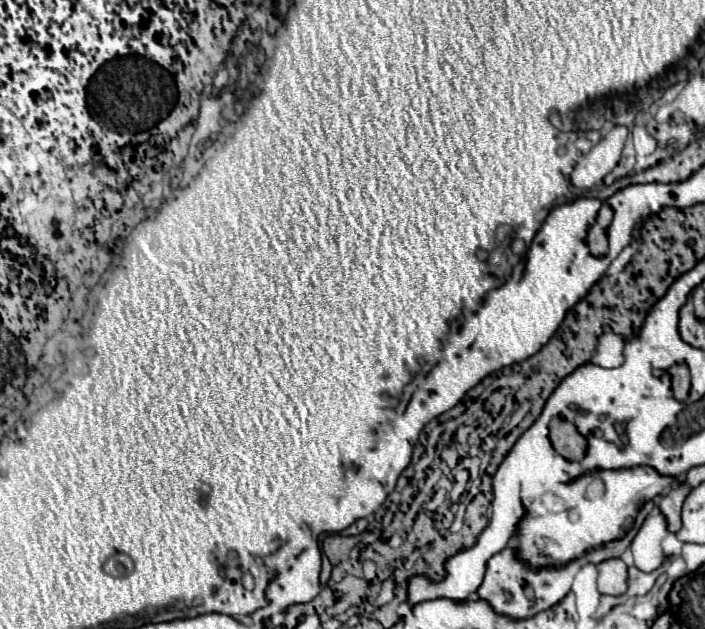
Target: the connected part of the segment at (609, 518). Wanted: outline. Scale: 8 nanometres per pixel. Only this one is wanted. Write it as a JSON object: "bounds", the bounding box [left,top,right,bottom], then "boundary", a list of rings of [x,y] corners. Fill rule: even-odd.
{"bounds":[511,466,681,568],"boundary":[[[651,466],[599,470],[587,476],[555,488],[533,480],[523,482],[521,498],[527,516],[521,520],[511,546],[533,568],[539,568],[539,564],[567,564],[603,542],[623,538],[647,500],[665,494],[675,482],[681,482],[681,478],[663,476]],[[587,476],[595,476],[595,480],[587,480]]]}

